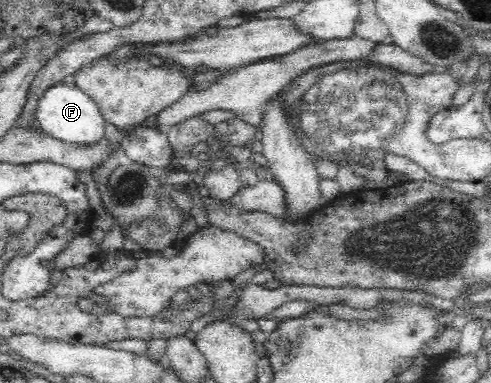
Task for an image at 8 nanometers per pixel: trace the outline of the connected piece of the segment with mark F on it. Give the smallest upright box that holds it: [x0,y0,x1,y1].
[34,81,104,143]

